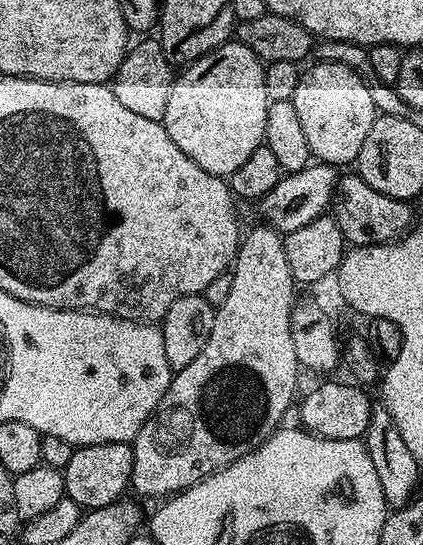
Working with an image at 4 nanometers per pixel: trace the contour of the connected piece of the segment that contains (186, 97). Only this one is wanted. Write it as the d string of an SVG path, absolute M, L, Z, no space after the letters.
M238 39L209 51L201 59L186 66L176 76L173 91L169 91L169 104L165 107L163 126L169 131L169 139L197 163L197 167L205 167L213 175L227 179L257 147L264 144L265 115L269 102L265 95L265 65L258 55Z

